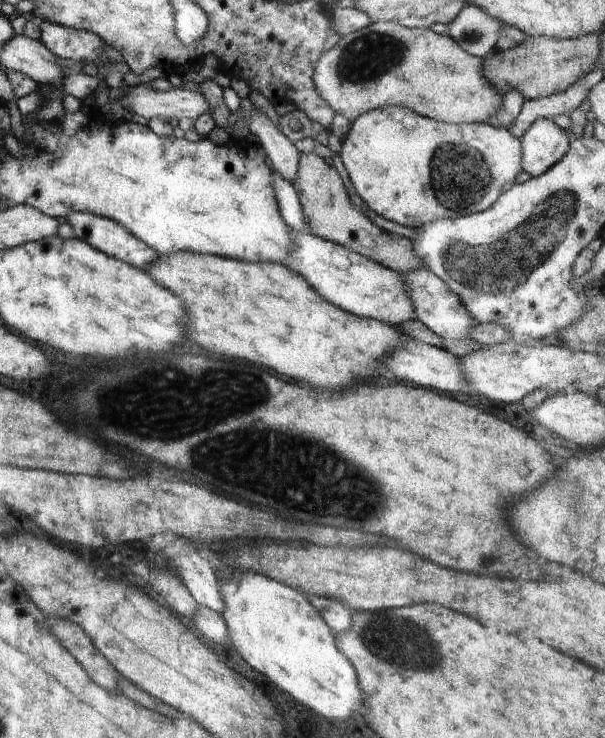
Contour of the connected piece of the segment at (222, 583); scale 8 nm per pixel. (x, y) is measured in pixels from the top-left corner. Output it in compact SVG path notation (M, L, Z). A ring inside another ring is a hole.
M234 563L231 565L222 564L222 568L215 572L223 600L223 619L227 624L229 642L231 643L231 646L234 646L238 654L240 654L239 658L244 659L248 666L256 668L258 672L266 674L266 676L268 676L268 678L270 678L270 680L272 680L278 688L282 688L282 690L286 690L288 694L292 694L292 696L294 696L300 704L308 706L310 710L314 710L314 712L318 712L318 714L322 714L322 716L326 716L326 718L330 718L330 716L332 716L332 720L346 720L346 718L350 718L350 716L352 716L352 712L354 712L354 708L362 702L362 692L360 692L360 688L358 688L356 672L354 672L352 664L350 664L350 662L348 662L348 660L340 654L340 651L337 649L335 638L336 634L334 634L331 628L323 621L323 618L314 606L310 604L310 601L306 598L306 594L304 594L302 590L298 590L288 586L287 584L278 582L273 578L267 577L265 574L260 574L259 572L251 571L250 569L241 570L239 566Z

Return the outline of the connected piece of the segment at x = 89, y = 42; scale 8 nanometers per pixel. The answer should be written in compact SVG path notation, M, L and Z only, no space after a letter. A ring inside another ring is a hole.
M41 21L43 45L60 58L78 62L110 62L104 53L106 43L87 30L68 28L50 21Z

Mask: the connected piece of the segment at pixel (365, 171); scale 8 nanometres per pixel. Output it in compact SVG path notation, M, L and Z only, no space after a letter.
M388 105L361 114L351 122L350 129L341 145L342 149L338 155L341 156L349 174L349 182L357 190L358 196L367 204L367 207L388 220L412 226L412 228L420 228L422 225L435 220L455 219L459 216L472 214L472 212L482 212L489 209L501 194L516 184L516 176L523 171L521 139L514 136L508 127L494 126L494 124L488 123L447 123L422 116L412 109L401 106Z

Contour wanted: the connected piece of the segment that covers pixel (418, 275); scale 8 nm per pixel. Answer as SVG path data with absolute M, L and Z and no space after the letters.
M418 269L402 274L413 302L416 320L423 322L440 338L450 340L454 344L469 338L471 329L477 327L480 322L475 321L475 318L467 313L467 308L463 305L462 299L456 293L452 293L451 288L441 278L438 278L428 269Z

